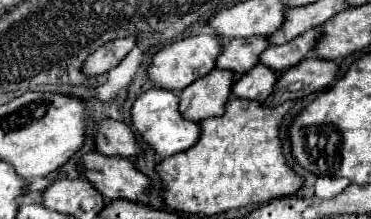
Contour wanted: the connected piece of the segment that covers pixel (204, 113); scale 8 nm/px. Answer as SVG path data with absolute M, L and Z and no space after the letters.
M213 69L209 75L197 79L181 91L179 111L185 119L201 121L223 113L223 105L231 95L235 75L231 71Z

